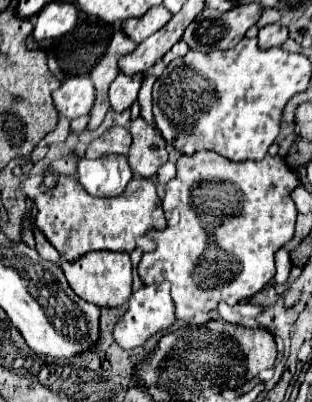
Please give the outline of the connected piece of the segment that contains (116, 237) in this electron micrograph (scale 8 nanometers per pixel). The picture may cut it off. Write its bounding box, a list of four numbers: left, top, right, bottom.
[20,174,166,262]

